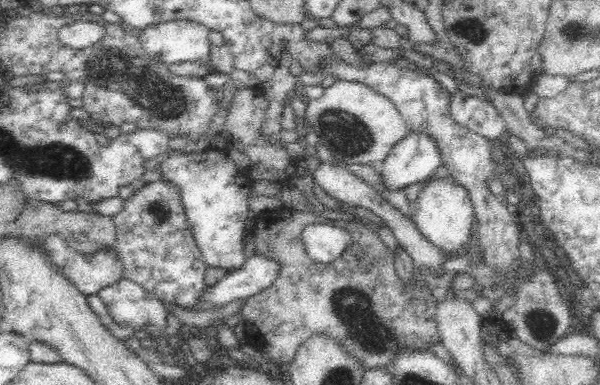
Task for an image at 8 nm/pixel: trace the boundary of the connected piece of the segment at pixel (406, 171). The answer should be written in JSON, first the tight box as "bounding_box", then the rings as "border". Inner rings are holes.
{"bounding_box":[376,133,442,191],"border":[[[408,133],[388,151],[376,169],[380,173],[382,185],[388,191],[398,191],[428,179],[432,173],[436,173],[438,167],[442,167],[442,163],[432,137],[424,133]]]}

